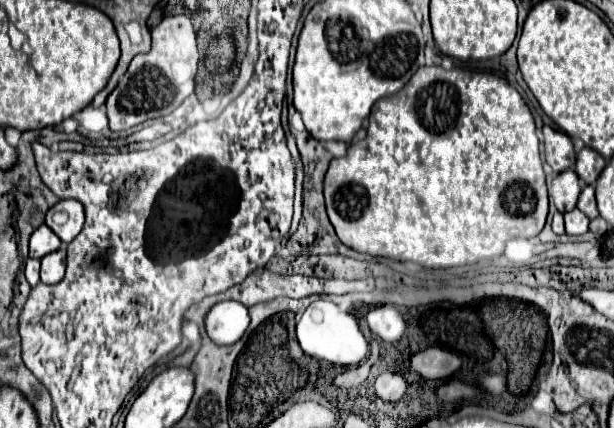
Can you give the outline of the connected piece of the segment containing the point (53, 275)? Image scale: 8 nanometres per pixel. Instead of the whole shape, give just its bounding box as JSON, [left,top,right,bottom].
[41,250,67,284]

